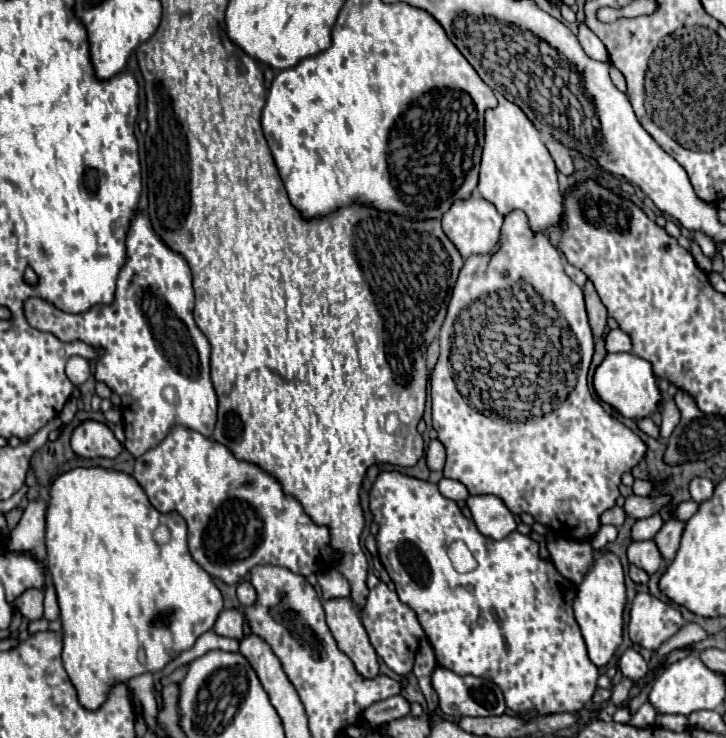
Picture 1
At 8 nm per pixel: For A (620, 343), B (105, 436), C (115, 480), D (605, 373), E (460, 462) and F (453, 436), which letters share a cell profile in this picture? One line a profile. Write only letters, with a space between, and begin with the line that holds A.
A
B
C
D
E F

